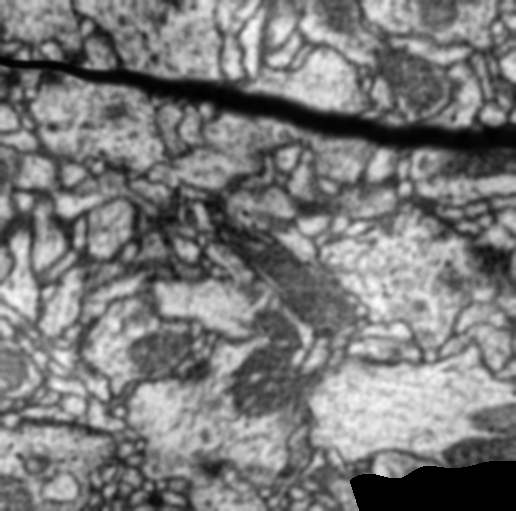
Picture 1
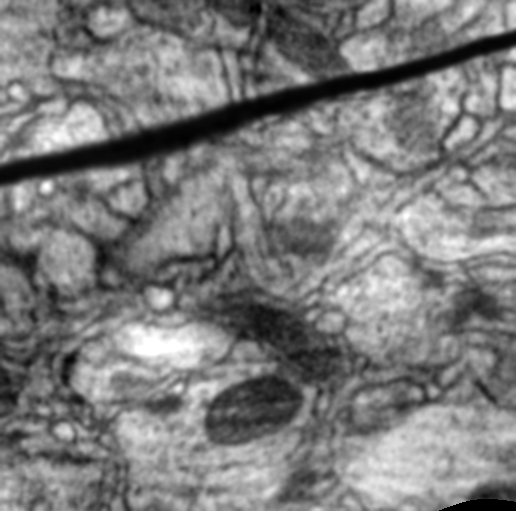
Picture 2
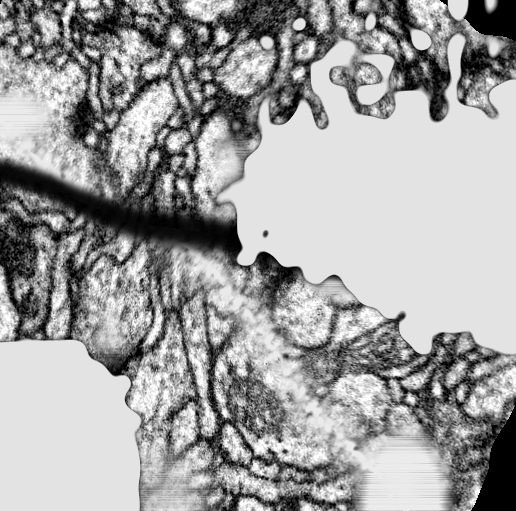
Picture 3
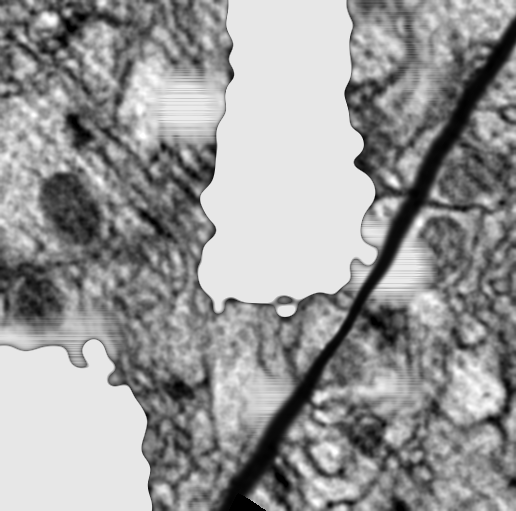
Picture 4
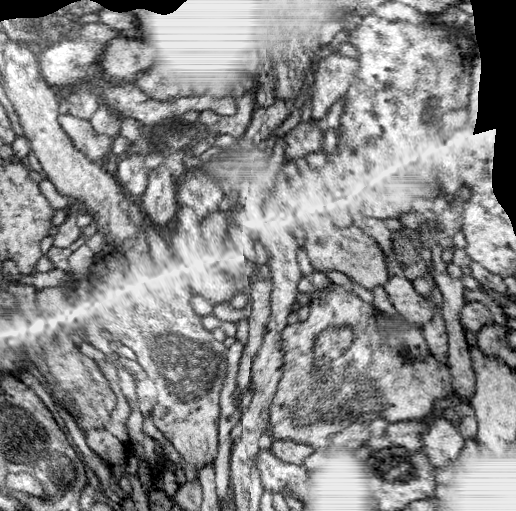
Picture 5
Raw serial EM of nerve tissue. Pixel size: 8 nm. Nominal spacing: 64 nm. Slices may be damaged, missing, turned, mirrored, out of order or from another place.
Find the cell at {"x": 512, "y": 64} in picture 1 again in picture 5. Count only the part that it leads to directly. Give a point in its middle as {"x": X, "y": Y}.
{"x": 443, "y": 443}

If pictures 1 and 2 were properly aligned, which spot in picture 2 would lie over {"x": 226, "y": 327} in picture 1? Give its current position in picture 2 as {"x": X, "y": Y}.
{"x": 199, "y": 366}

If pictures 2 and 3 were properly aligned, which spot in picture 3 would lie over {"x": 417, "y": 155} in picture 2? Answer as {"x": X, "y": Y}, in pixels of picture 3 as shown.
{"x": 227, "y": 395}

